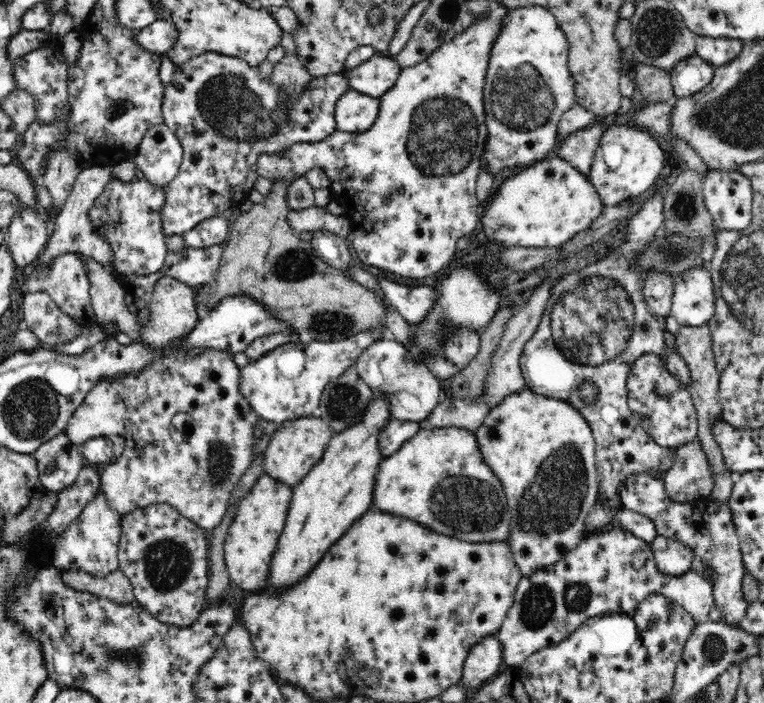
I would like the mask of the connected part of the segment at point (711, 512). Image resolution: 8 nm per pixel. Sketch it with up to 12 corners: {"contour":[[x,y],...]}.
{"contour":[[632,474],[623,510],[695,551],[714,572],[722,622],[746,614],[740,539],[728,502],[676,503],[664,480]]}

